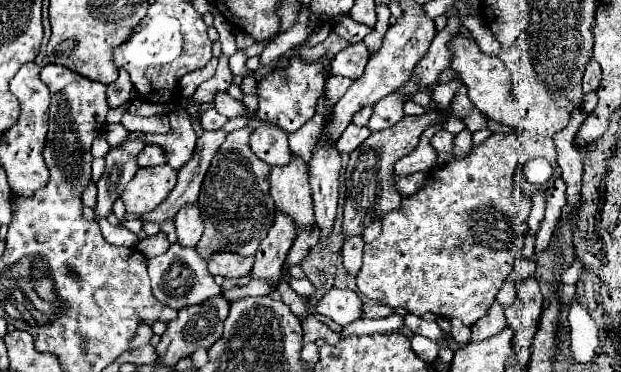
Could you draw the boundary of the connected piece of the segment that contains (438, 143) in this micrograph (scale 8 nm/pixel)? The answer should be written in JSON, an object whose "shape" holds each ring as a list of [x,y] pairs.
{"shape":[[[438,130],[438,132],[430,138],[430,144],[432,144],[432,148],[438,150],[438,152],[452,150],[452,146],[454,146],[454,136],[452,136],[448,130]]]}

